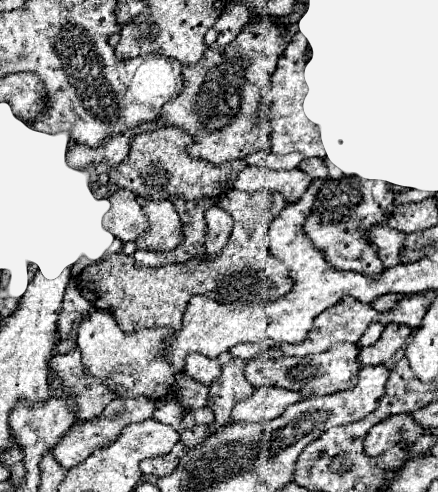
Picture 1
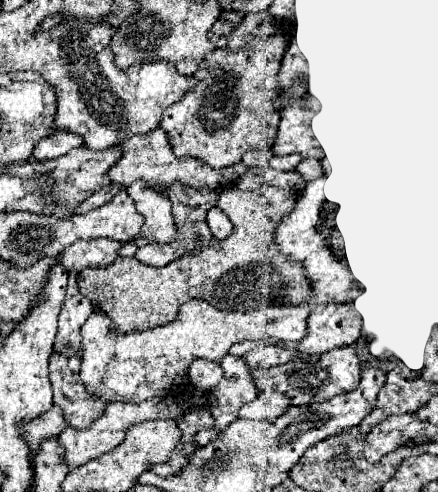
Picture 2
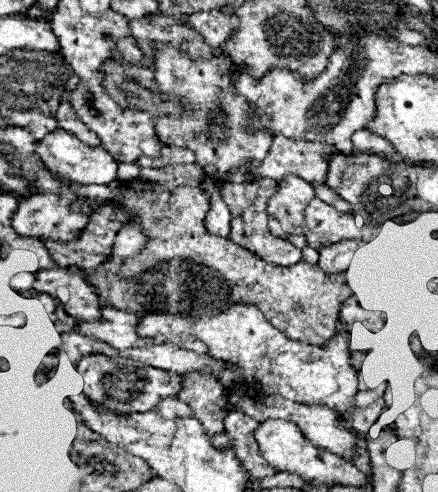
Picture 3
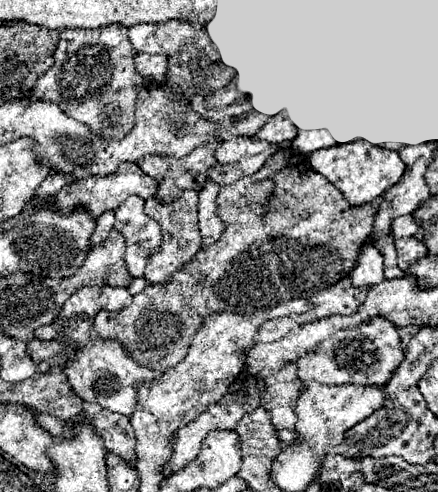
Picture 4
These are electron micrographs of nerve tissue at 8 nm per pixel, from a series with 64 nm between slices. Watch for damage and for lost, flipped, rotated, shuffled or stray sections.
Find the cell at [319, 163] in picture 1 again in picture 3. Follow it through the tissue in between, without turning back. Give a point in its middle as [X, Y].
[126, 172]

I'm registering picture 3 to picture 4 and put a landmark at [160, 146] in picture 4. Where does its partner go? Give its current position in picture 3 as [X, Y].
[244, 133]

